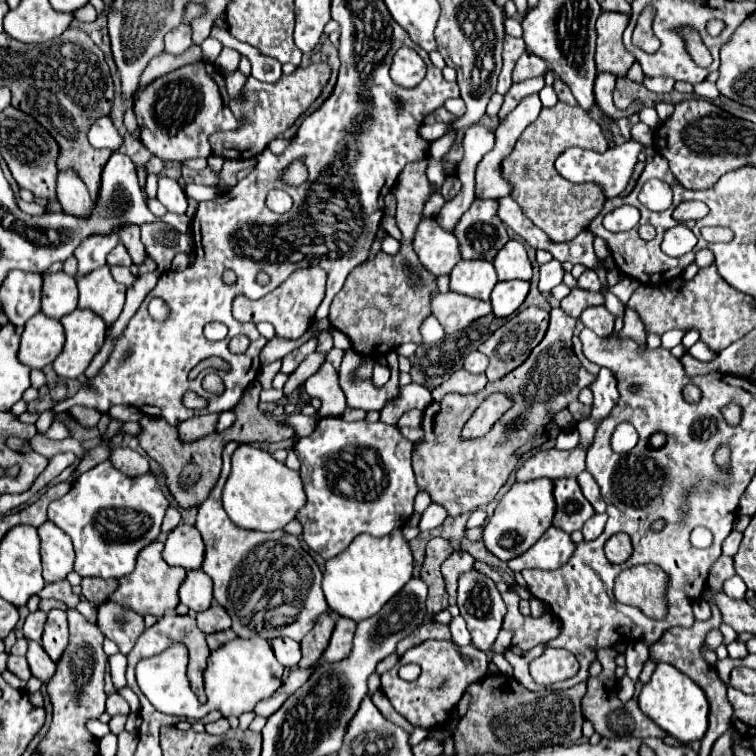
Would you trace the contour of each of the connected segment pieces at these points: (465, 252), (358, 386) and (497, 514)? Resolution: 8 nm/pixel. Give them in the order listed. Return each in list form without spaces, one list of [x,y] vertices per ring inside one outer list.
[[[475,198],[471,208],[459,218],[459,222],[455,224],[455,232],[453,232],[461,244],[461,256],[465,260],[493,260],[495,254],[507,244],[509,236],[505,230],[505,224],[497,218],[497,200],[483,200],[483,198]]]
[[[347,350],[341,368],[339,368],[339,386],[347,398],[349,408],[361,408],[365,412],[377,410],[381,412],[383,406],[395,398],[399,398],[399,370],[397,370],[397,354],[387,354],[387,366],[391,370],[391,378],[385,386],[377,388],[371,380],[359,380],[355,376],[355,368],[363,364],[361,356],[355,356],[353,350]]]
[[[537,478],[529,482],[515,482],[497,504],[493,516],[487,518],[487,522],[483,524],[481,538],[489,552],[493,552],[499,560],[507,562],[527,552],[541,538],[541,534],[551,526],[553,514],[555,514],[555,500],[551,480]]]

